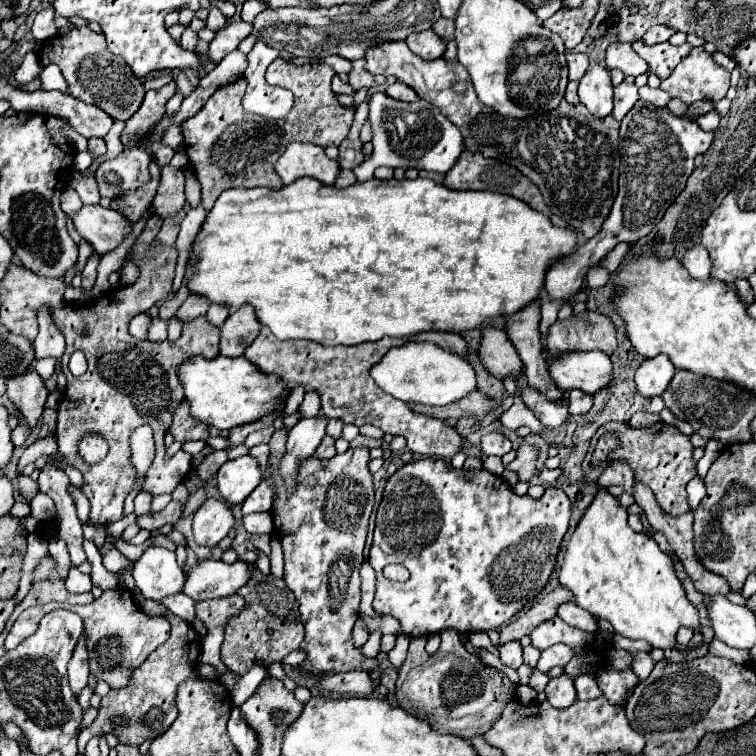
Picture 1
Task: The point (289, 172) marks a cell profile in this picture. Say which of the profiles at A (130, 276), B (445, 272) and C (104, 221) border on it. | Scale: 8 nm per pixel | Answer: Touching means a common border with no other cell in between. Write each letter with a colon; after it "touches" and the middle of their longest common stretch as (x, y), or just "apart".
A: apart
B: touches (312, 178)
C: apart

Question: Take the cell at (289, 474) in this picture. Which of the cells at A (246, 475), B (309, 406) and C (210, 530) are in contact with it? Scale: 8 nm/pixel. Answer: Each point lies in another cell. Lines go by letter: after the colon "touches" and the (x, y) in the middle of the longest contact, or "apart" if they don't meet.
A: apart
B: touches (310, 417)
C: apart

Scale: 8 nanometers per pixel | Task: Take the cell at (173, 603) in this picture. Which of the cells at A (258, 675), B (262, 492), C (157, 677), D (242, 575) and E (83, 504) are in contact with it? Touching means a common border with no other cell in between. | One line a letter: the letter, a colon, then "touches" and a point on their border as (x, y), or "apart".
A: apart
B: apart
C: touches (181, 618)
D: touches (189, 596)
E: apart

